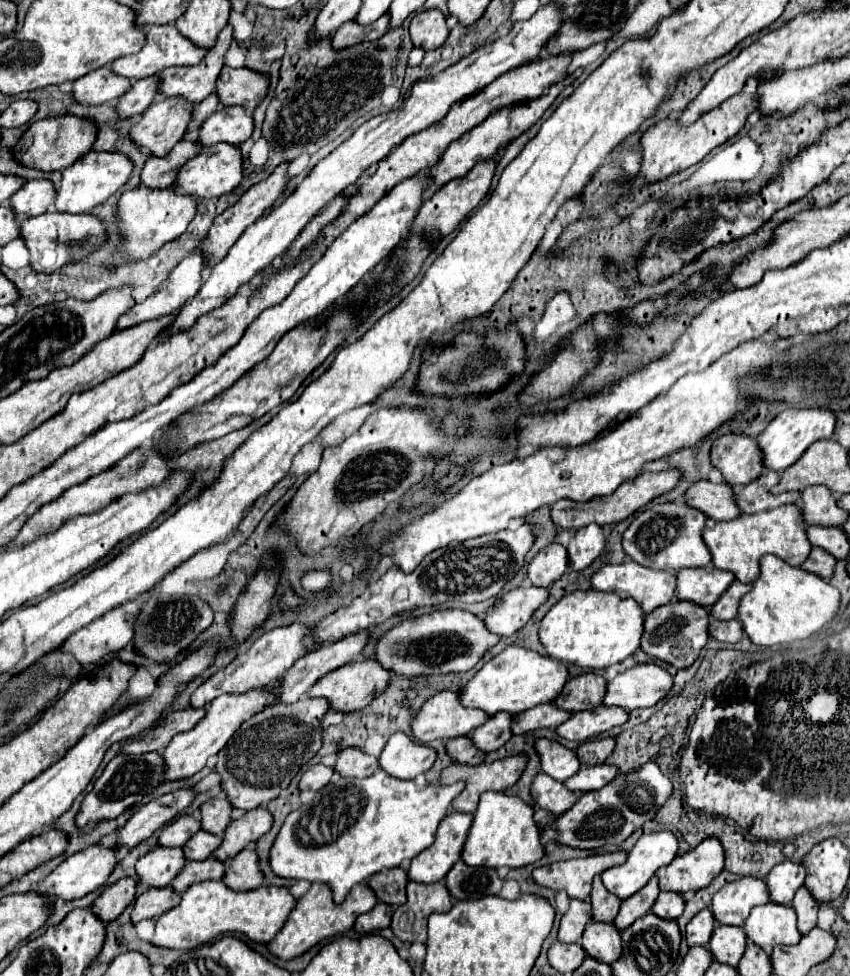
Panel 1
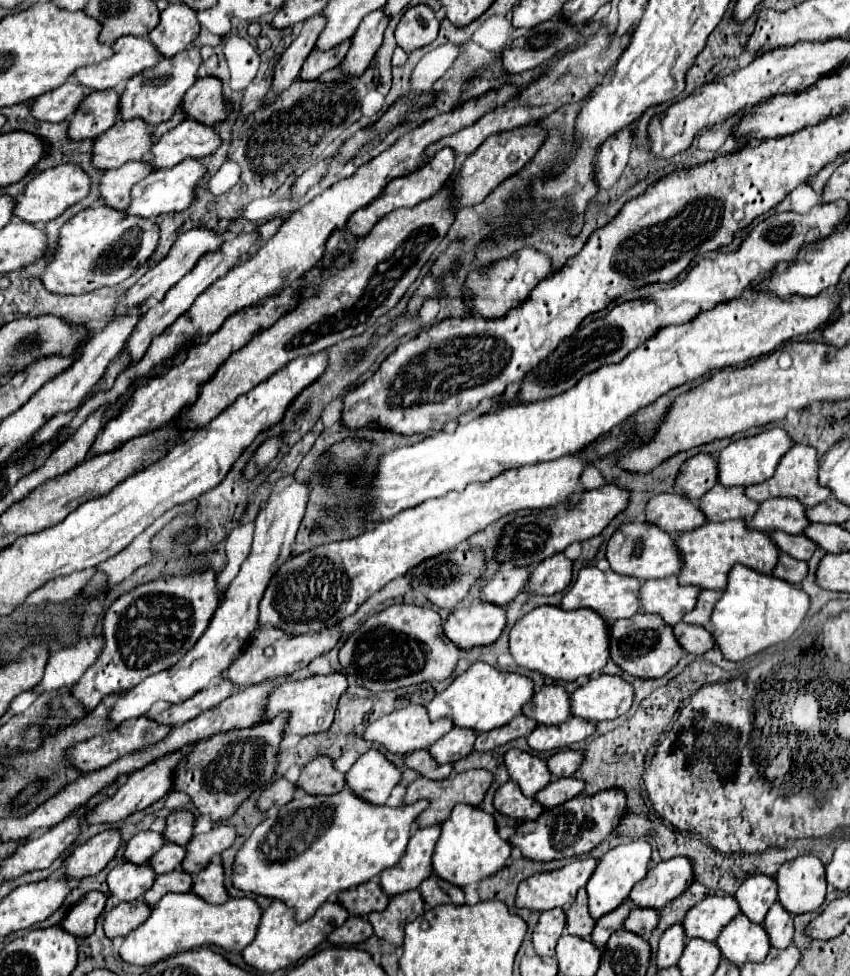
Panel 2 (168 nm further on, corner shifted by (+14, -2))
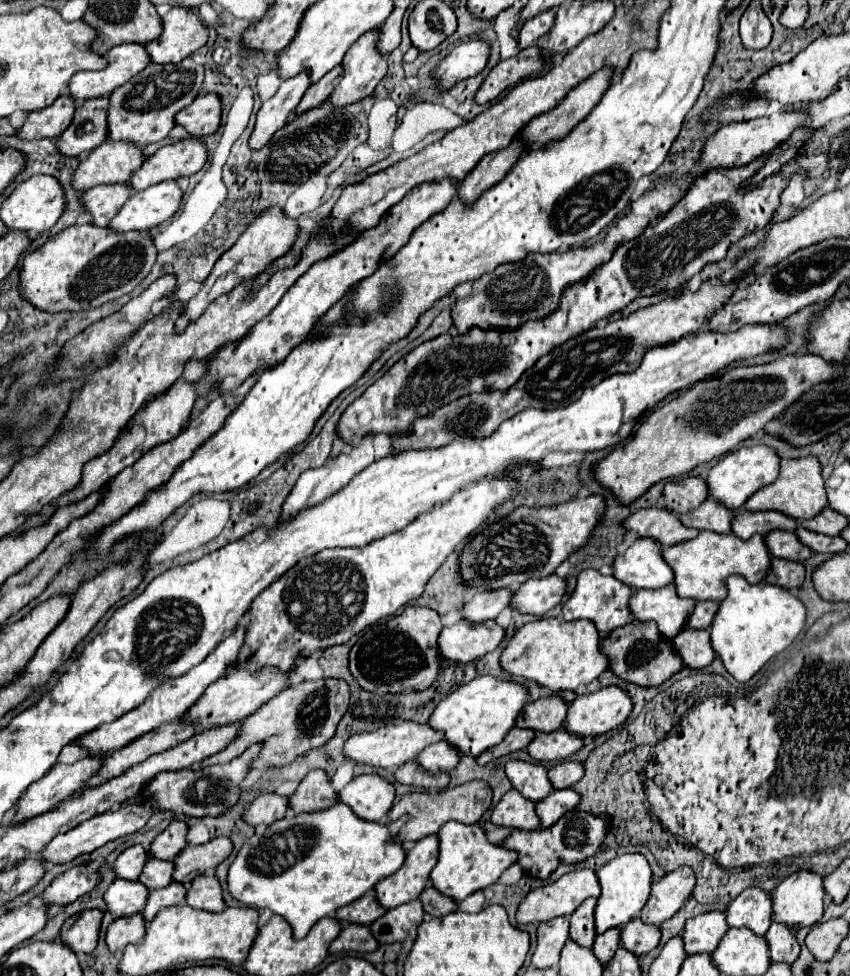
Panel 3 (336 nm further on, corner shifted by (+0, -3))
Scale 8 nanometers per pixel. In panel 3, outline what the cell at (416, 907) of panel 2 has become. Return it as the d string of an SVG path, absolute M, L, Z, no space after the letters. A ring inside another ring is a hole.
M414 899L410 903L390 909L386 915L376 919L370 925L370 929L380 943L396 943L396 941L414 939L418 925L424 921L424 915L426 913L424 913L422 901Z

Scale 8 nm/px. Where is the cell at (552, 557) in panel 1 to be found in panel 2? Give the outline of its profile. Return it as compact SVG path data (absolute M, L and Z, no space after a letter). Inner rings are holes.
M504 568L480 590L480 600L496 606L506 606L526 584L526 568Z

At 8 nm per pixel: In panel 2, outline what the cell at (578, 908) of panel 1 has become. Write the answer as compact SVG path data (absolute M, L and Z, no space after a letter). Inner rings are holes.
M562 908L542 912L538 918L538 924L532 932L534 952L538 956L554 956L556 942L562 936L564 928L566 928L566 914Z

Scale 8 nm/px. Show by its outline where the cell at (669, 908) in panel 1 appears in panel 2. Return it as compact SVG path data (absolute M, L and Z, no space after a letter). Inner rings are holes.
M632 908L626 916L622 928L628 932L634 932L638 936L648 936L654 926L658 924L658 912L652 908Z

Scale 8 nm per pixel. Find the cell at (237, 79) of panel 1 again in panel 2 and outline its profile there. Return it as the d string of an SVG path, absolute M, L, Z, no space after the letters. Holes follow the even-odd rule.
M200 78L182 98L182 108L186 118L198 120L206 126L216 126L228 116L228 106L222 98L222 82L218 78Z

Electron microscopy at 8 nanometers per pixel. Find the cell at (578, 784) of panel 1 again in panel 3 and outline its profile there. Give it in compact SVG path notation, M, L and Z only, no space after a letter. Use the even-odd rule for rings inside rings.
M554 789L544 801L536 803L542 827L554 825L566 811L572 811L580 803L580 795L574 789Z

